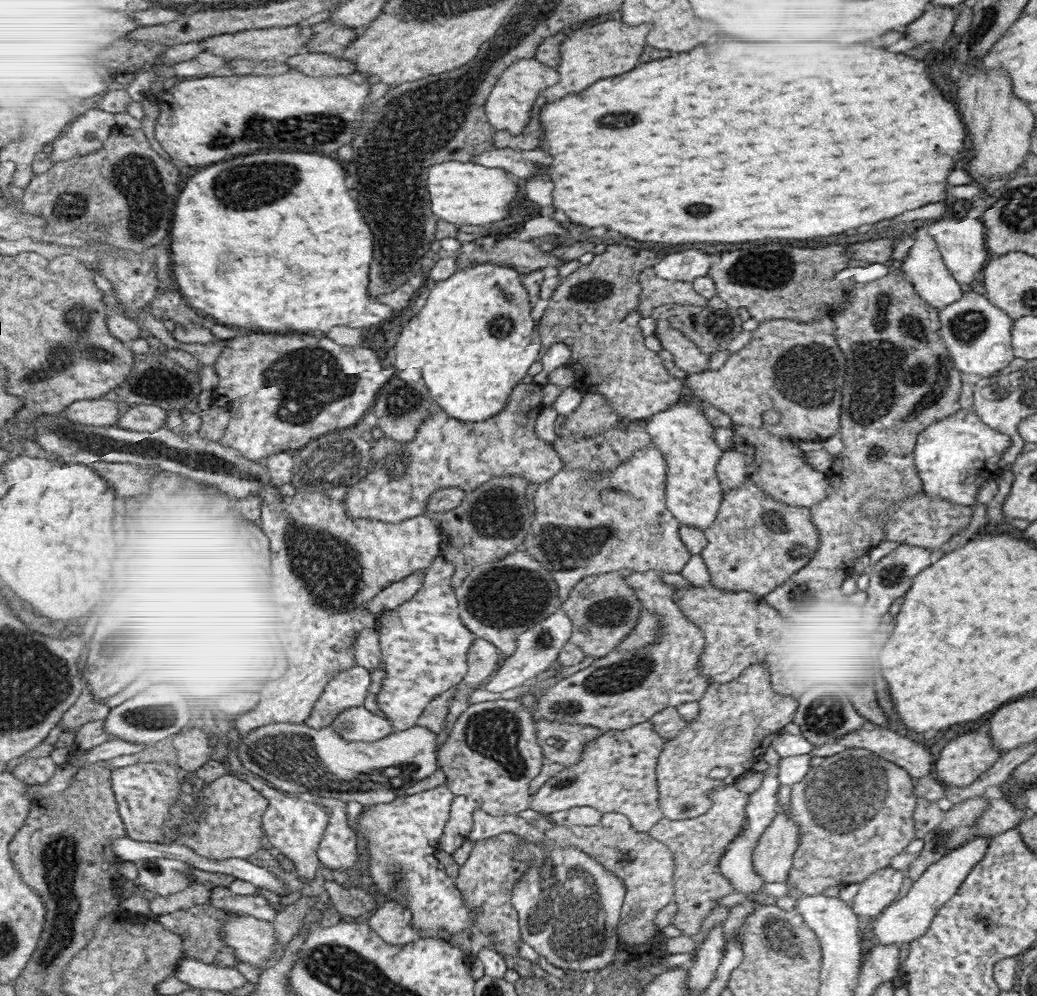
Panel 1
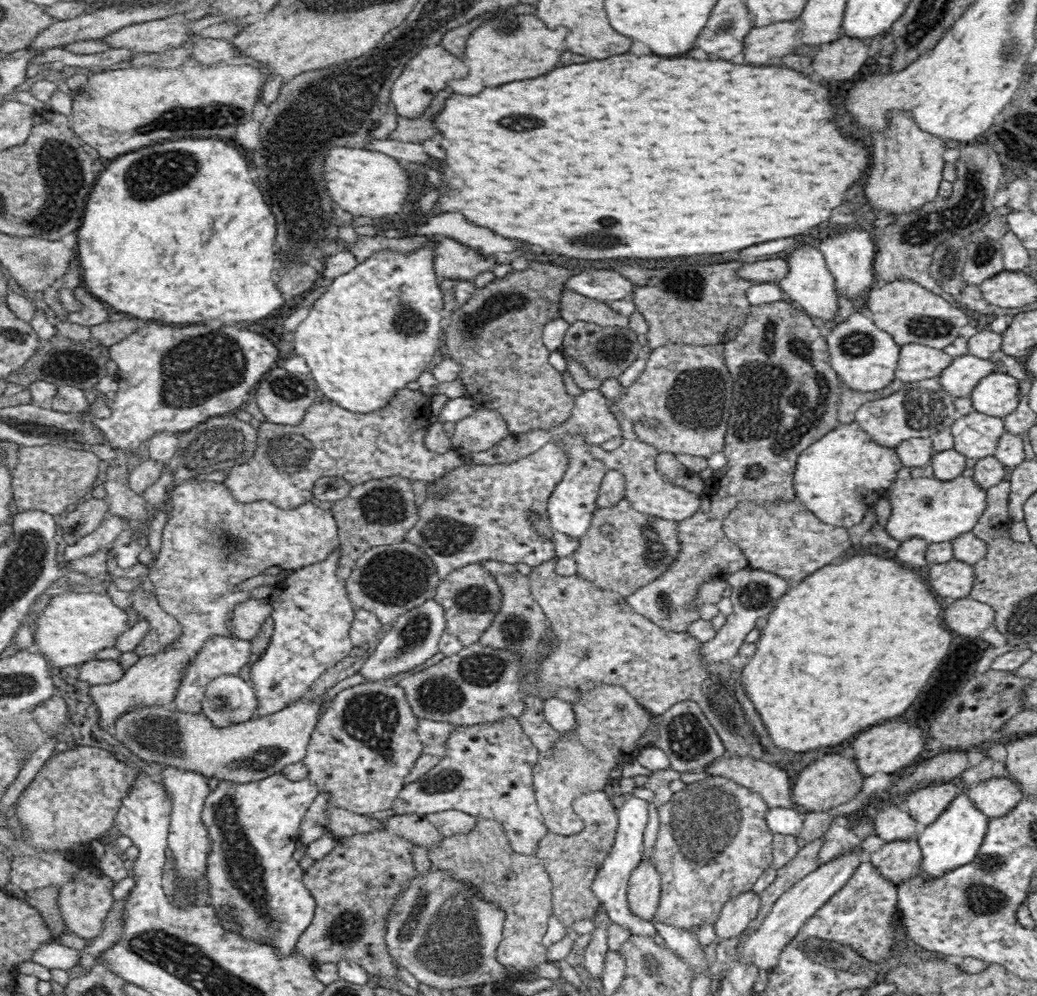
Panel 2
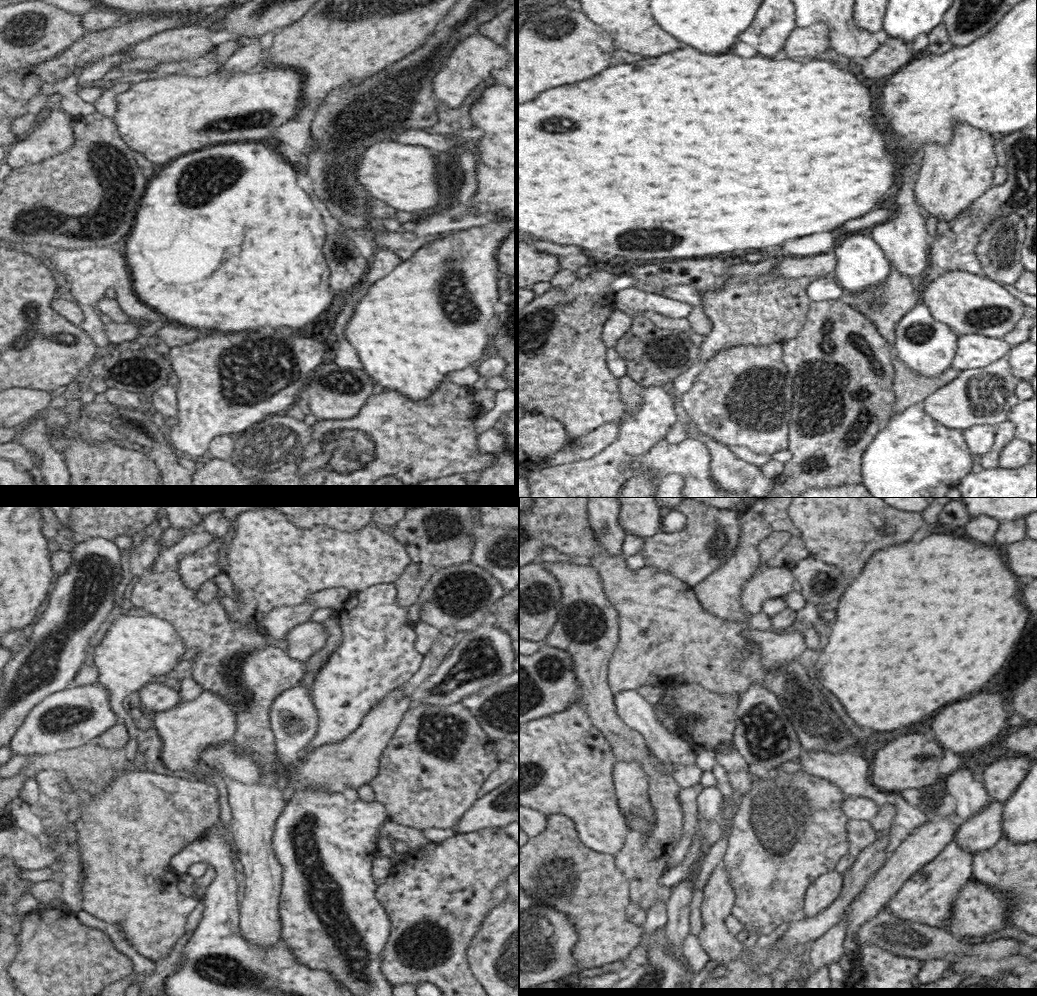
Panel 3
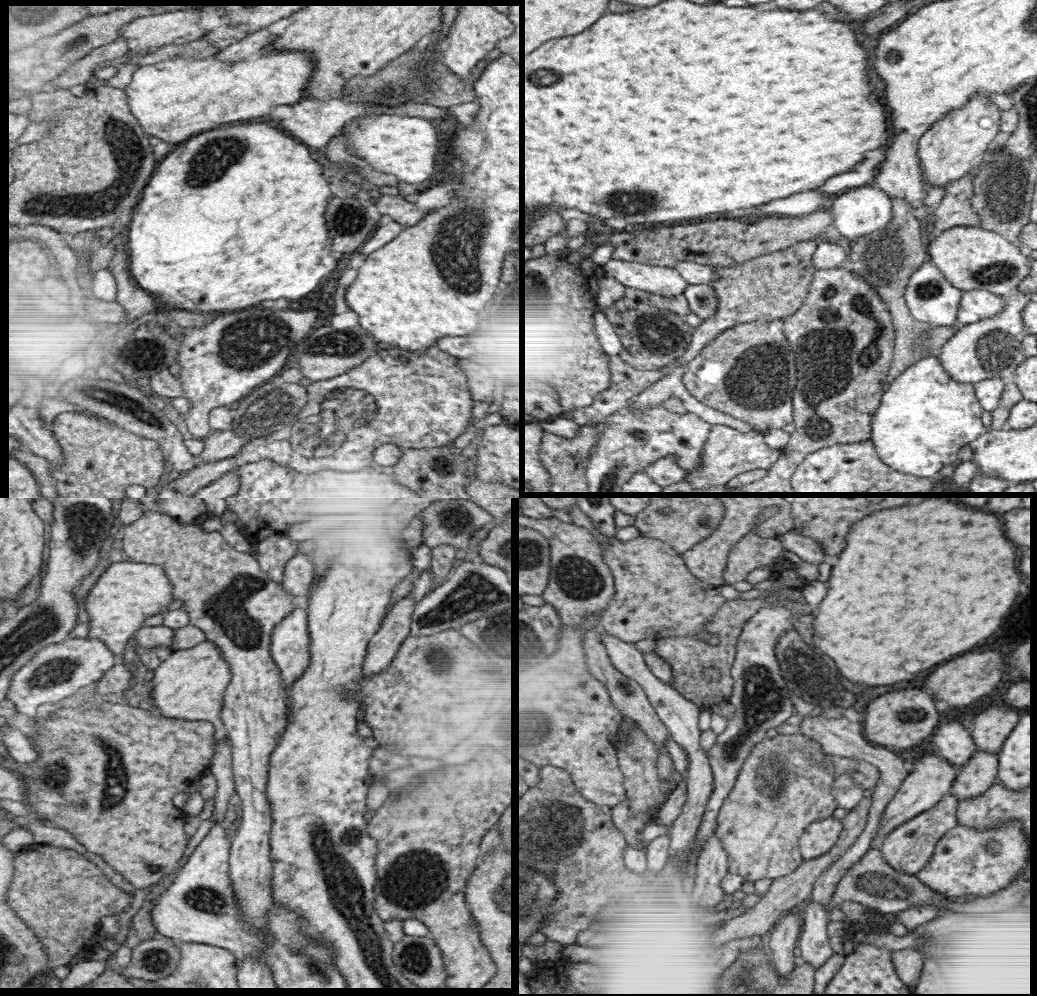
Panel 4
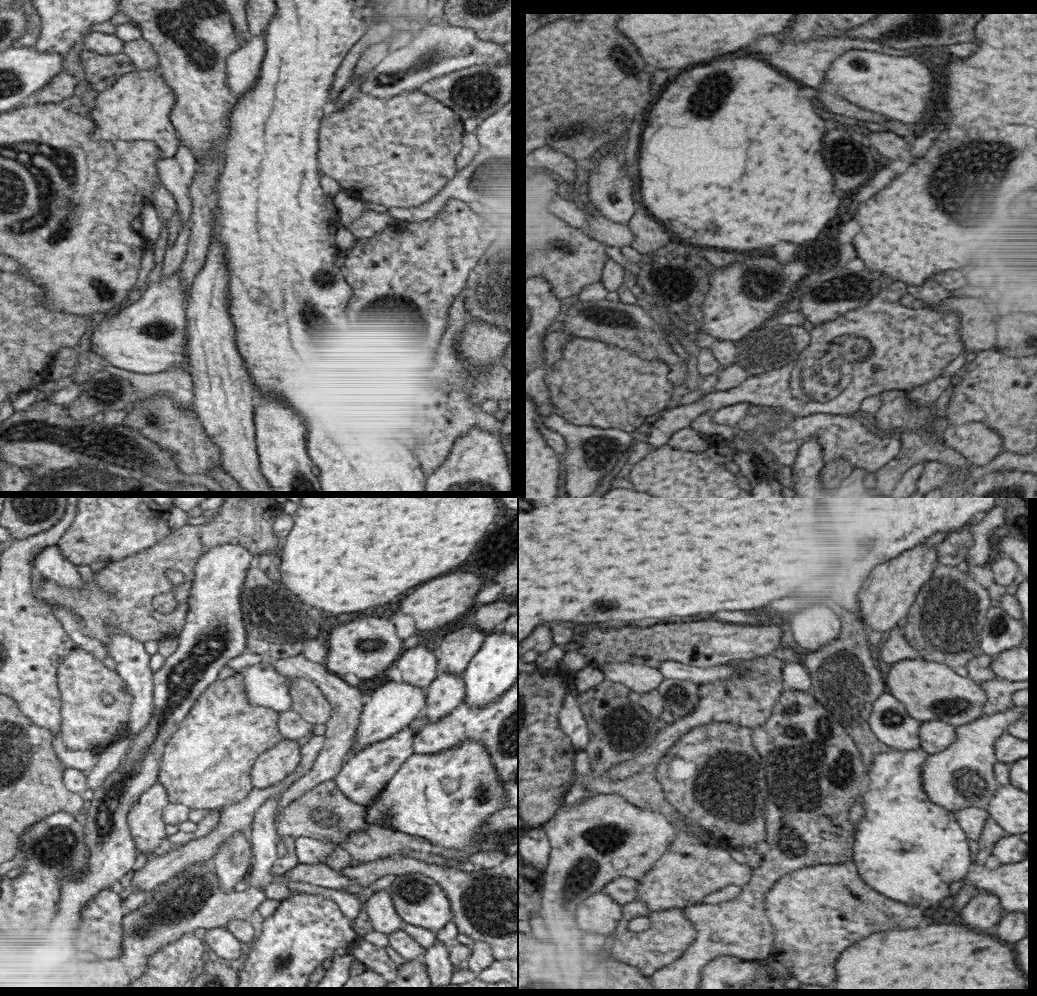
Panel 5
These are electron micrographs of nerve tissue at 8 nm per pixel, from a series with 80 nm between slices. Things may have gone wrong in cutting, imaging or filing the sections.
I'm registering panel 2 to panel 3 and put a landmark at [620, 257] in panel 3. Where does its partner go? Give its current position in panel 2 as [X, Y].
[563, 256]

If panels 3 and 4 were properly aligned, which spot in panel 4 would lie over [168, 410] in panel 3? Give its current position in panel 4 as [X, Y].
[165, 391]

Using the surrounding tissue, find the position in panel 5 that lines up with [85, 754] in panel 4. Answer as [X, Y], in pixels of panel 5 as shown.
[40, 168]

